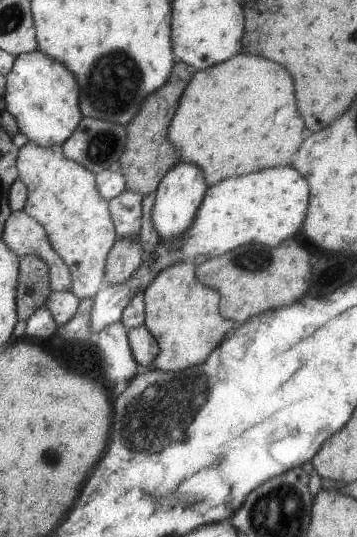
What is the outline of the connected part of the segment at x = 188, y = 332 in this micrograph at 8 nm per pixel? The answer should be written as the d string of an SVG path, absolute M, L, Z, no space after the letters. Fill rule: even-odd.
M193 261L176 262L169 268L158 272L158 275L144 290L145 320L144 325L159 343L160 351L149 369L159 369L163 372L177 372L201 364L223 340L231 329L237 328L238 323L224 319L220 315L220 294L218 290L200 283L196 275L196 265Z

